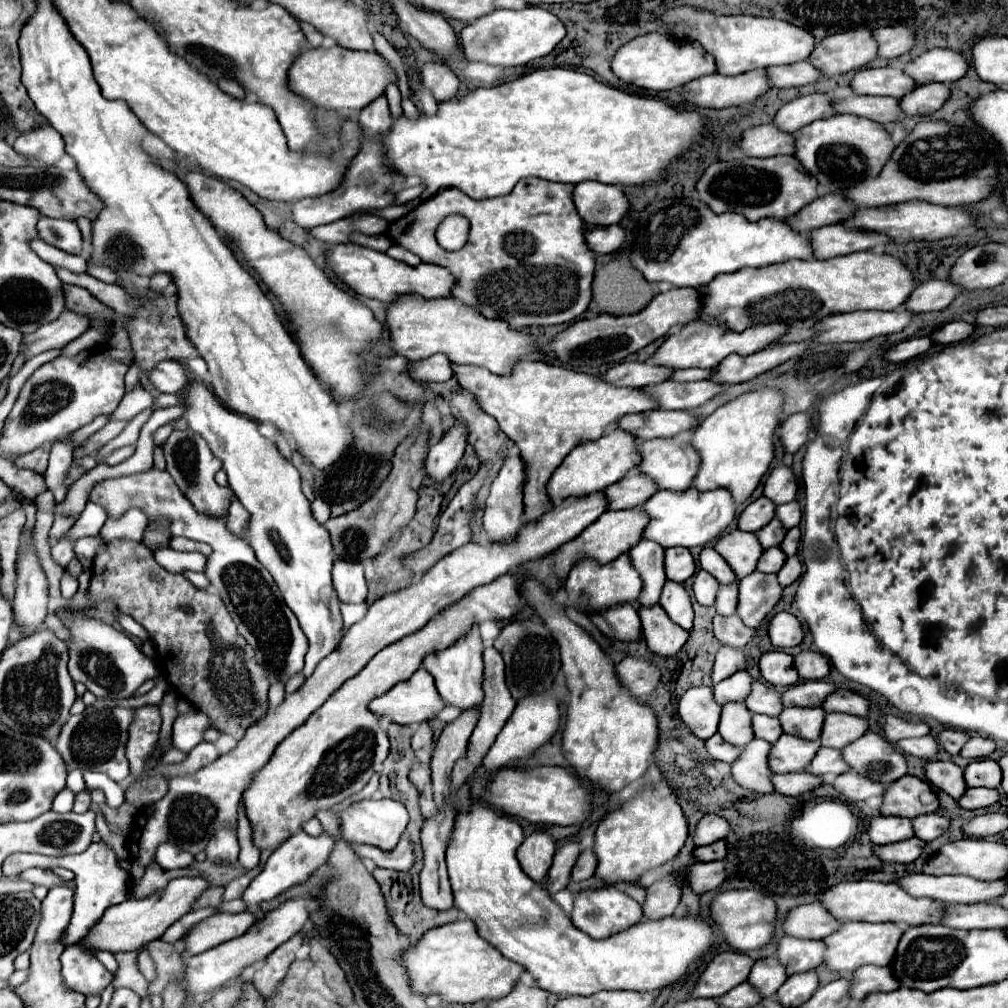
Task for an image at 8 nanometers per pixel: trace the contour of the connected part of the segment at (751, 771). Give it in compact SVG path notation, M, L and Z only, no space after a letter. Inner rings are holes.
M751 740L741 756L731 764L731 774L735 778L735 782L747 790L759 792L759 794L767 794L773 792L773 784L771 784L771 772L767 766L767 752L769 752L771 744L765 740Z

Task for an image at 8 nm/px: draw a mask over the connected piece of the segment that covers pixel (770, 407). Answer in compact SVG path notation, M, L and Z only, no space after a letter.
M763 388L741 394L737 400L731 400L707 416L691 436L691 446L701 456L699 472L693 478L691 488L697 488L699 492L729 488L735 504L743 504L759 486L773 460L773 432L779 426L777 412L781 412L781 392Z

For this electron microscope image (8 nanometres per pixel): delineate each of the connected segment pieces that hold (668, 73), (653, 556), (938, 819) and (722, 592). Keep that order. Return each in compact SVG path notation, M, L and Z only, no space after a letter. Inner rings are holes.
M653 32L653 34L637 36L625 46L621 46L611 60L611 70L617 78L621 78L627 84L635 84L639 88L659 92L659 90L679 88L681 84L687 84L689 80L701 78L705 74L713 74L715 60L699 44L693 42L679 44L663 32Z
M645 538L639 540L629 550L629 560L643 580L643 590L641 590L641 598L639 598L639 604L643 608L651 608L659 602L659 594L665 584L663 558L665 558L665 548L653 544L651 540L645 540Z
M923 814L923 816L913 818L911 822L913 822L915 836L923 842L931 842L939 838L949 828L949 820L939 814Z
M737 582L719 586L717 600L715 600L715 610L717 610L721 616L735 614L735 610L737 610L737 600L739 600L739 594L737 594Z

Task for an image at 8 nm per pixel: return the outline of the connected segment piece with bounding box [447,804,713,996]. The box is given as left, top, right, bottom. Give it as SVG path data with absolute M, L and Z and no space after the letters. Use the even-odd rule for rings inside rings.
M473 804L469 816L457 816L453 828L453 844L449 844L447 852L447 866L449 878L455 894L455 904L463 910L477 926L481 938L493 944L503 956L521 964L535 980L535 984L547 992L557 996L591 996L601 990L631 990L645 992L669 986L671 982L679 980L691 962L701 956L713 940L711 924L695 918L695 916L671 916L665 920L641 920L635 926L613 934L603 940L593 940L589 934L581 932L573 926L573 922L565 916L561 906L549 896L549 892L533 882L517 862L517 848L523 842L521 826L497 814L489 806Z

